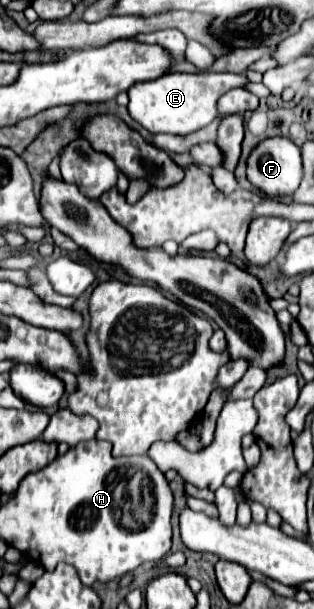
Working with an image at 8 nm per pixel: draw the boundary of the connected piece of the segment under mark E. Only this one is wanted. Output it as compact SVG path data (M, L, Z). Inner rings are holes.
M164 74L156 80L138 82L128 90L128 112L148 132L190 134L218 118L218 98L232 88L246 84L244 74Z

